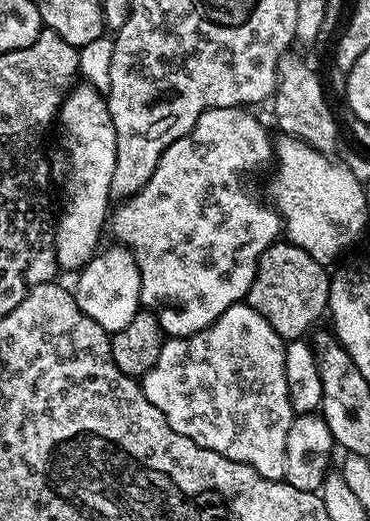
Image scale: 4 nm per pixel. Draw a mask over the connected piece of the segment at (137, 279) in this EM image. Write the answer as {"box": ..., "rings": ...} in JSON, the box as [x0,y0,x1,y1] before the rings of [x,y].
{"box":[72,243,142,335],"rings":[[[117,243],[112,247],[95,253],[91,261],[77,274],[78,286],[73,286],[72,289],[80,309],[111,335],[128,327],[142,305],[142,272],[138,270],[133,253]]]}

